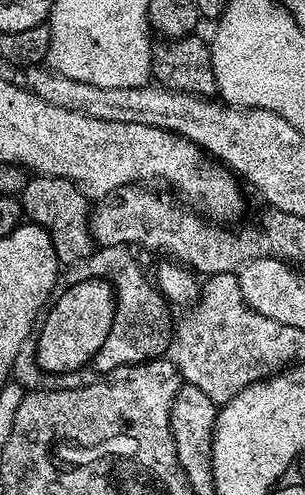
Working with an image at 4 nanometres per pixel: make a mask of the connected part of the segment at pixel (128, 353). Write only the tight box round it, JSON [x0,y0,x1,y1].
[101,283,174,374]

